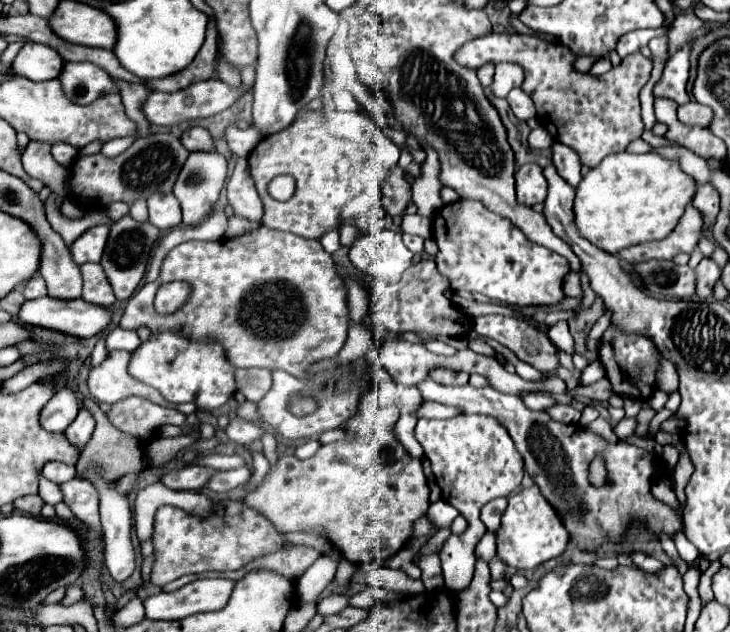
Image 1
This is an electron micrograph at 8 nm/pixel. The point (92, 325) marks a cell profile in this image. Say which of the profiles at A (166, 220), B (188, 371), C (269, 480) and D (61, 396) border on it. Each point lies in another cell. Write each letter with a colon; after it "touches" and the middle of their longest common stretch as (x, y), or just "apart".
A: apart
B: apart
C: apart
D: apart

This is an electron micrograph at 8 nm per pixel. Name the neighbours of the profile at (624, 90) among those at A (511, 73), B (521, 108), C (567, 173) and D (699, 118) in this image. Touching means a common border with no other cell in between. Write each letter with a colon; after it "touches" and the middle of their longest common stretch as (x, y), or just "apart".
A: touches (516, 64)
B: touches (531, 99)
C: touches (570, 148)
D: apart

